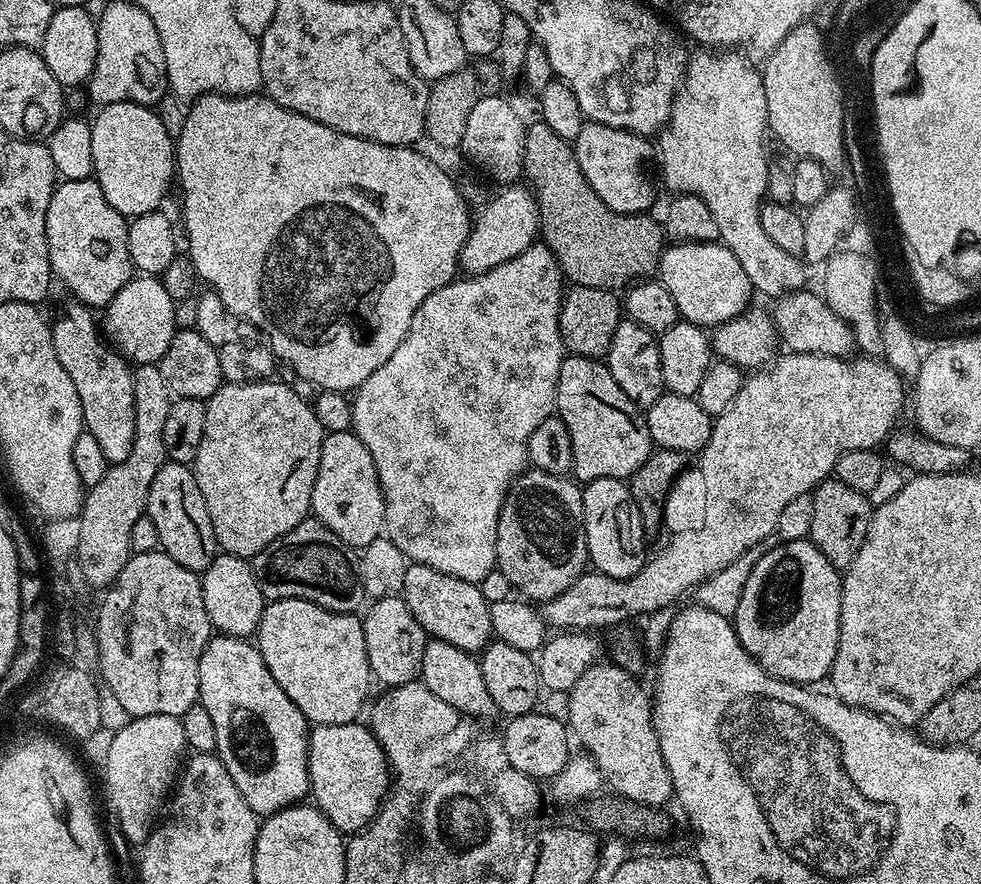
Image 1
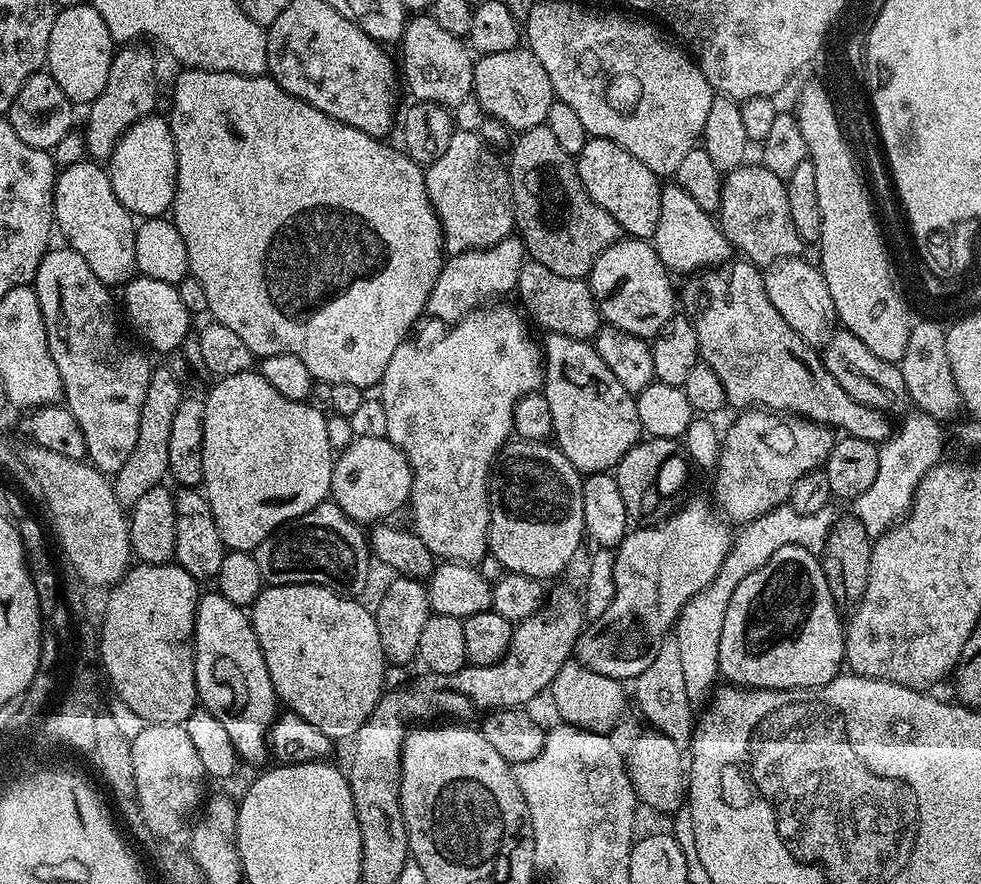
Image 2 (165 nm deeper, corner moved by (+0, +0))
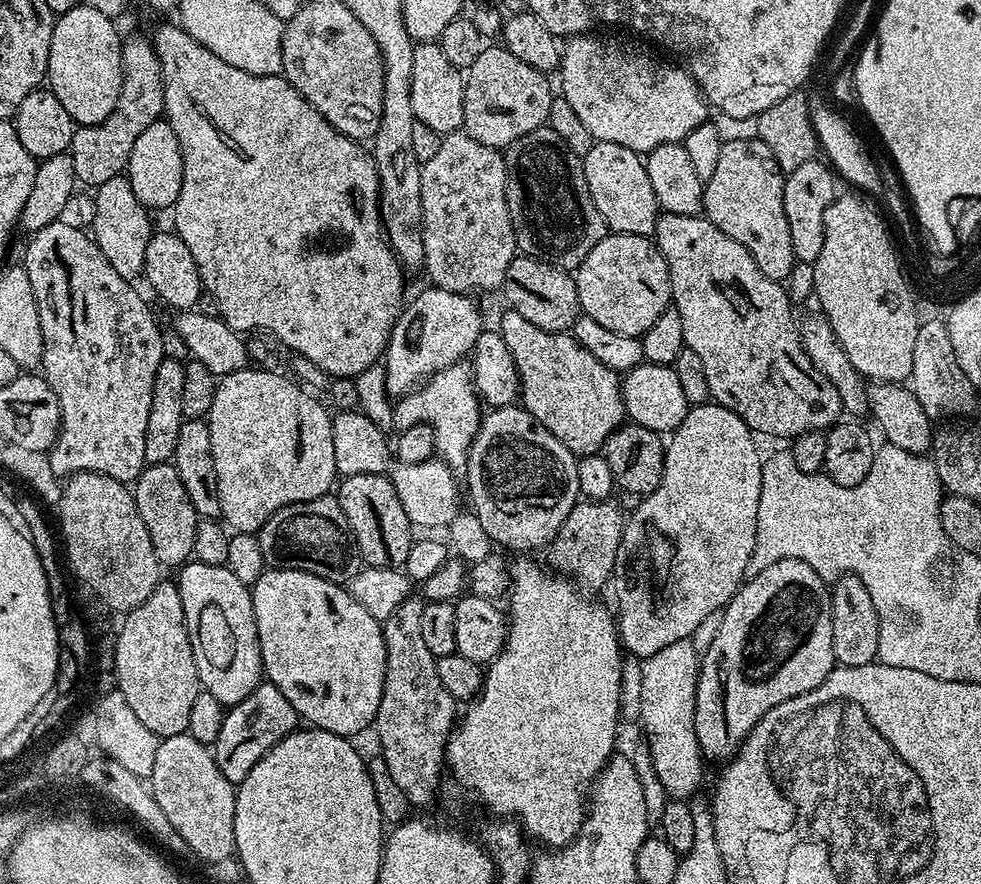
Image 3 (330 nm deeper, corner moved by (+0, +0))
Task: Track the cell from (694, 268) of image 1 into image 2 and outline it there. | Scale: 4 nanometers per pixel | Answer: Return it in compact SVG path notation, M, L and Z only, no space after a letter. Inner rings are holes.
M665 183L661 187L660 197L662 210L658 218L654 247L669 273L695 274L701 270L712 270L723 265L733 255L734 249L728 243L713 213L702 210L702 206L698 206L698 202L694 202L694 198L690 198L690 194L686 194L686 190L682 190L679 184Z

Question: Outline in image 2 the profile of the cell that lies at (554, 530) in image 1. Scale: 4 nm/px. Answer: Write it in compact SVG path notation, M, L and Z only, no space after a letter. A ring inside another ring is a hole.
M509 439L496 454L494 467L488 478L488 547L490 556L504 572L526 574L541 582L548 582L576 556L580 543L586 540L581 473L564 457L555 443L542 440Z

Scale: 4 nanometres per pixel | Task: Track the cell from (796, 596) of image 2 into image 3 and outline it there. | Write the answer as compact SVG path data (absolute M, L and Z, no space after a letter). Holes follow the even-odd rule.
M778 558L774 566L766 566L757 576L748 576L737 589L732 599L722 609L723 616L721 625L718 626L717 633L714 635L714 642L710 644L706 651L703 651L702 659L699 661L699 676L697 678L696 690L696 730L697 740L700 743L700 750L705 761L720 760L727 762L736 755L745 738L754 730L756 723L774 706L786 702L790 698L798 698L798 694L806 694L810 690L817 688L822 681L832 673L836 664L834 658L834 646L832 645L832 597L830 595L829 585L823 580L817 572L806 562L801 560L790 560L787 558Z

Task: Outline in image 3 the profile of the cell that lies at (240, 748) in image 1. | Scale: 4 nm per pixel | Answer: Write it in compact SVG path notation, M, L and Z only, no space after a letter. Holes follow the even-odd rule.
M188 562L178 573L184 621L203 691L214 694L214 698L225 706L242 702L242 698L262 683L260 643L249 585L238 582L238 578L234 578L234 574L223 564L210 566Z

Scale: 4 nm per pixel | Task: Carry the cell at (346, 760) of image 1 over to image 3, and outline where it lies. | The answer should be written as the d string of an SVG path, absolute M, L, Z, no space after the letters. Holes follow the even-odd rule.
M262 682L242 702L231 705L225 711L222 730L218 730L216 743L211 745L212 754L218 762L218 770L226 774L226 778L234 786L239 786L254 770L257 762L275 746L282 742L290 733L297 731L298 717L294 706L286 702L286 697L282 695L282 690L278 686Z

